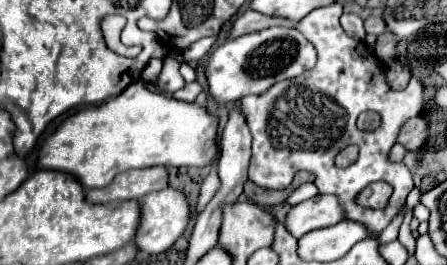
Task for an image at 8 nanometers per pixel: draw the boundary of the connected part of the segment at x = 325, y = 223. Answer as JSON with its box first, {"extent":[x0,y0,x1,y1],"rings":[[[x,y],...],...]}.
{"extent":[285,195,343,239],"rings":[[[315,195],[289,209],[285,217],[285,229],[299,239],[307,231],[331,227],[343,219],[343,209],[335,195]]]}

